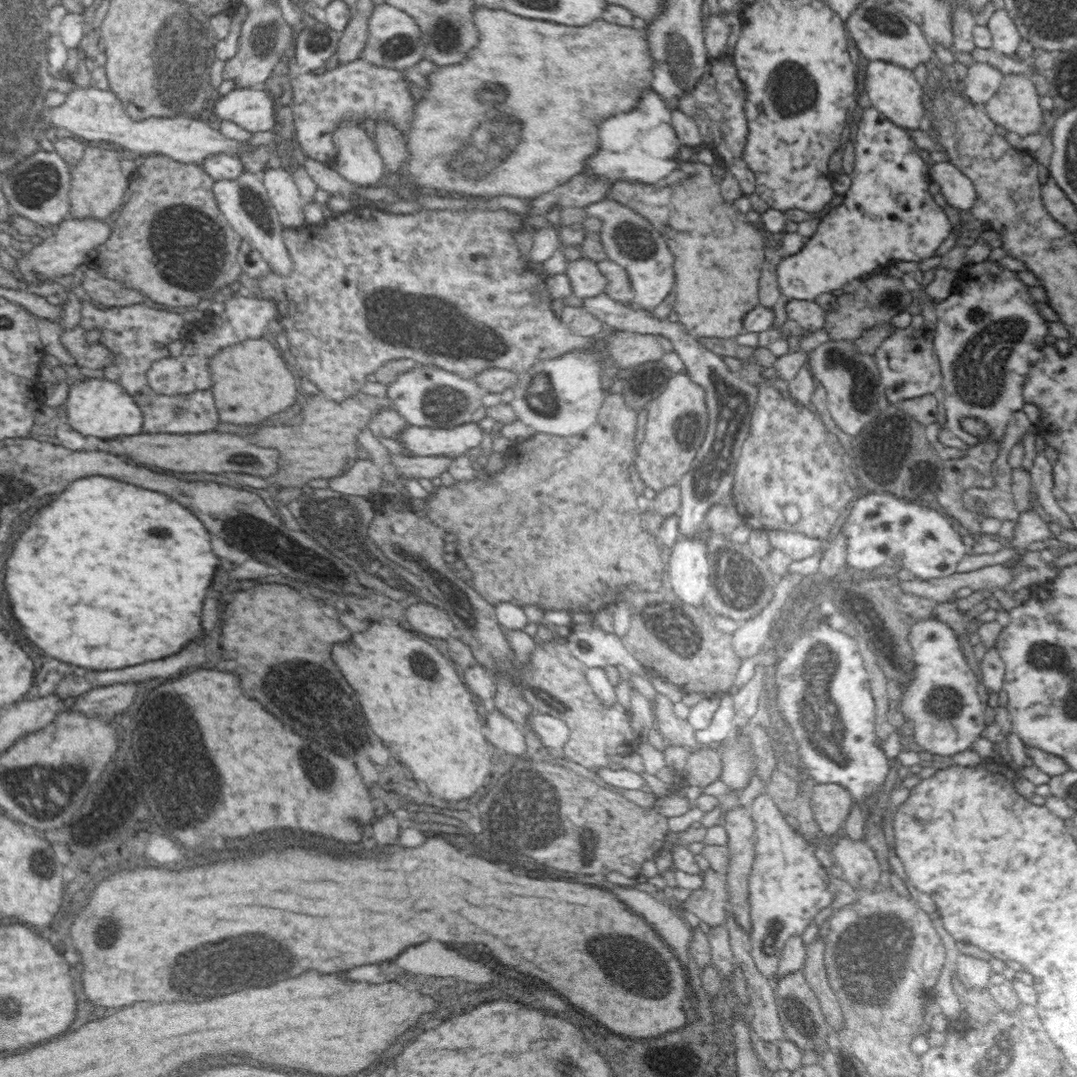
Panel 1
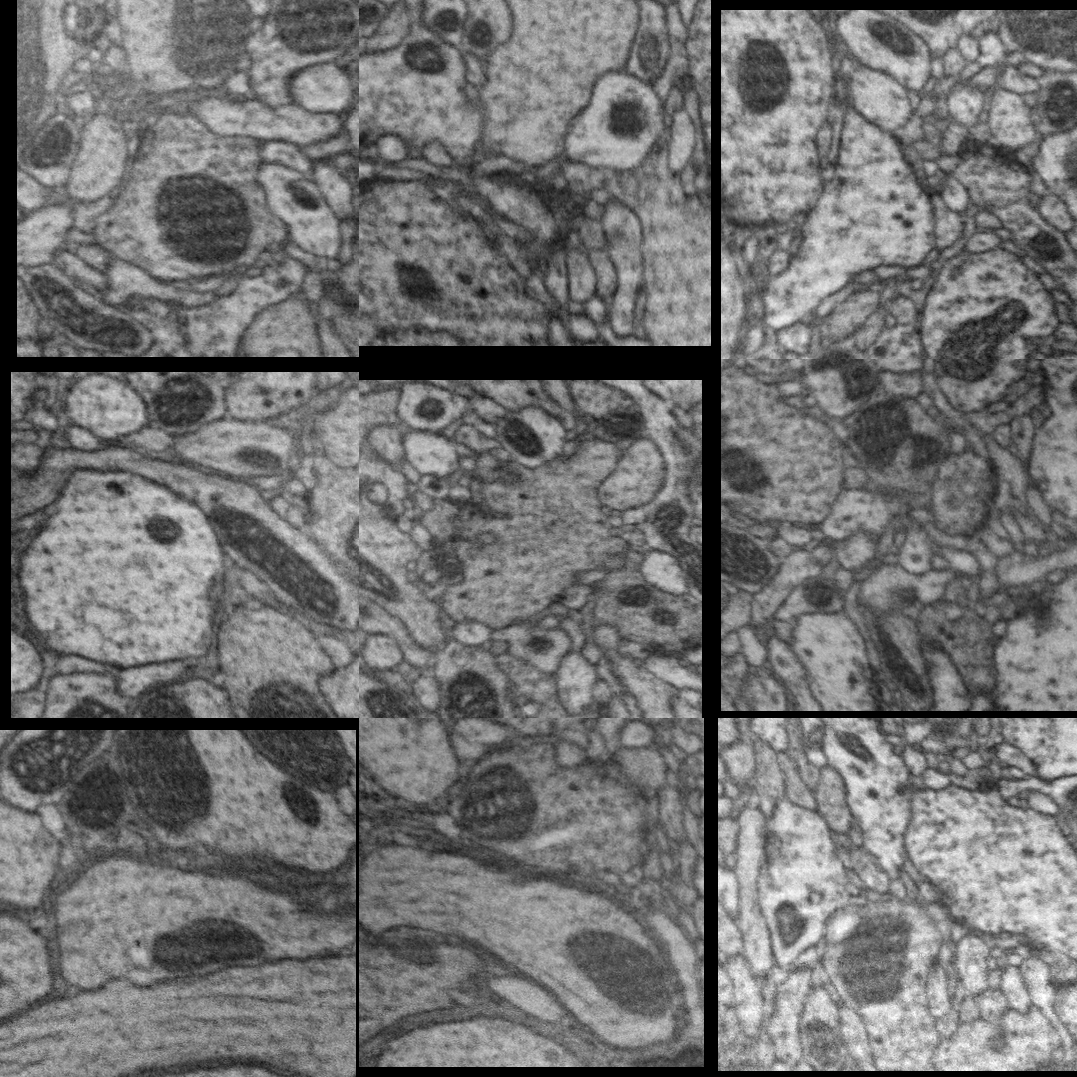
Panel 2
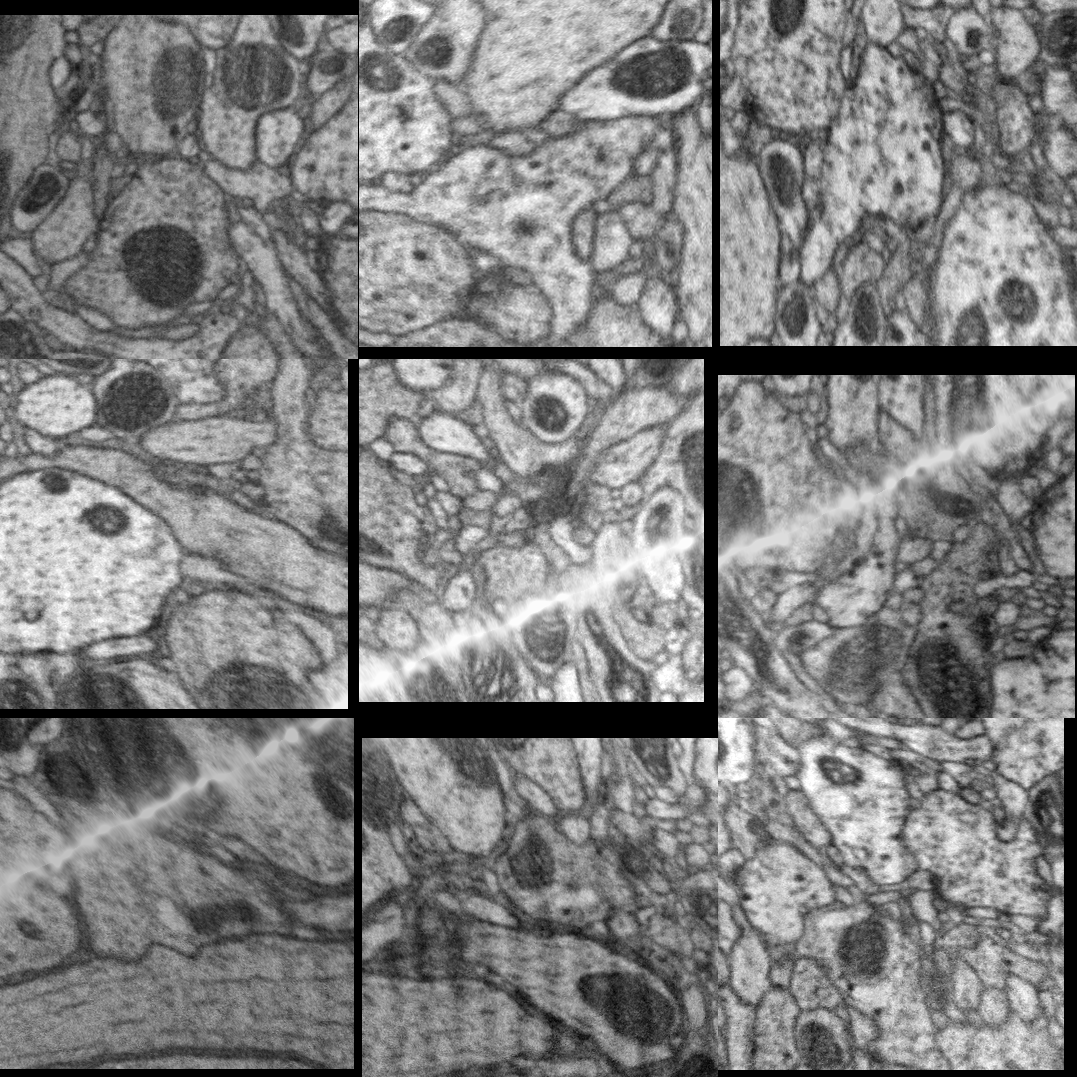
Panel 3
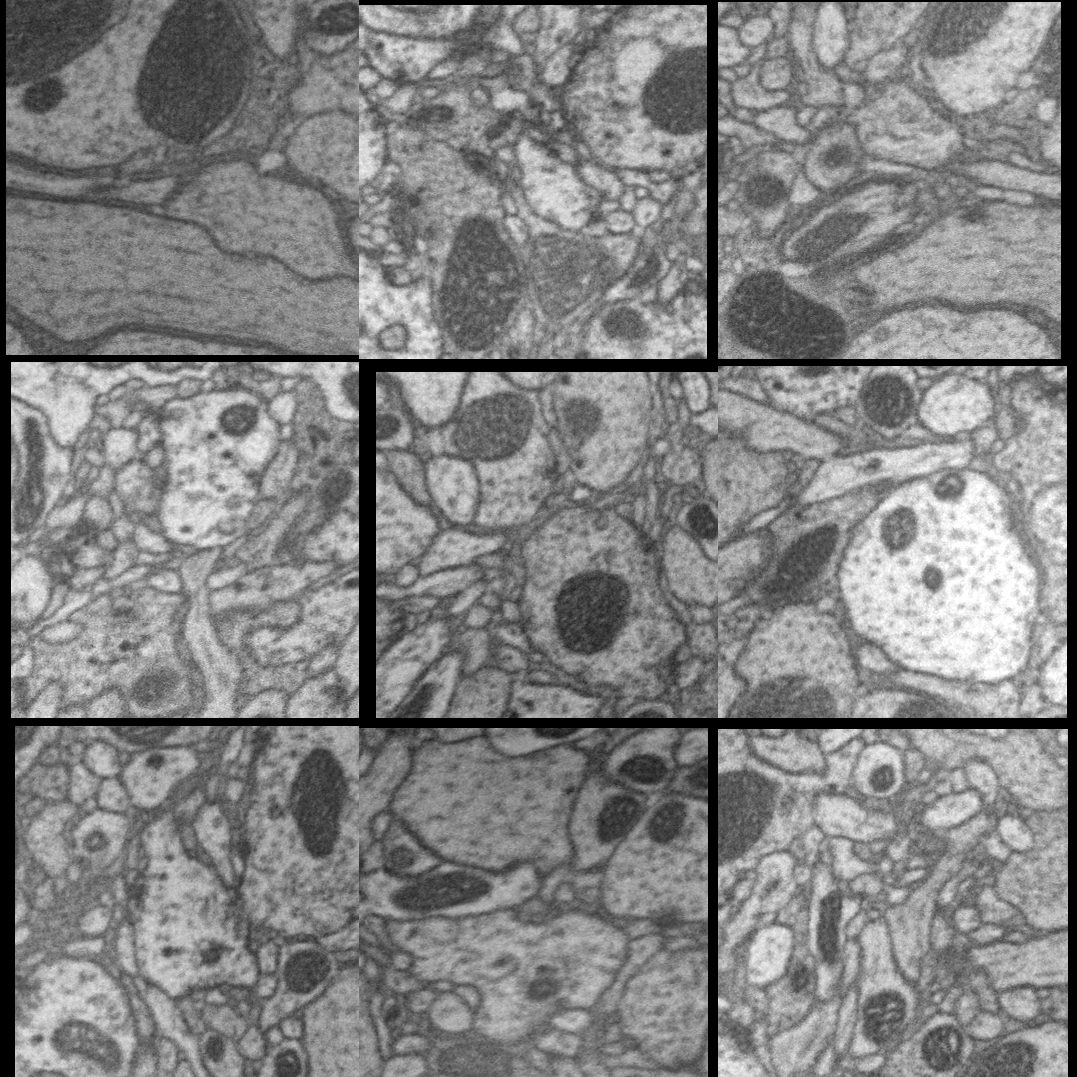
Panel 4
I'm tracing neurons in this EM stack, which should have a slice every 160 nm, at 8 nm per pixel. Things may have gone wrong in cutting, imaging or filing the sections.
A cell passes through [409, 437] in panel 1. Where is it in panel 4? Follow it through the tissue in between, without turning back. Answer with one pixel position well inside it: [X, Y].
[952, 810]

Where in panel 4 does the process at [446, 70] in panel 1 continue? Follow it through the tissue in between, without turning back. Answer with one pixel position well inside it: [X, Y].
[490, 812]

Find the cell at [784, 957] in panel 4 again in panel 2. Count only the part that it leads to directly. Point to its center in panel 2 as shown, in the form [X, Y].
[662, 571]

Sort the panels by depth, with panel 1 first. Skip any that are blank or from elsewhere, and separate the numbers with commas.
1, 2, 3, 4

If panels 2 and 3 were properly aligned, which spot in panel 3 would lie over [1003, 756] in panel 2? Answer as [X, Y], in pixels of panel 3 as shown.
[988, 752]

